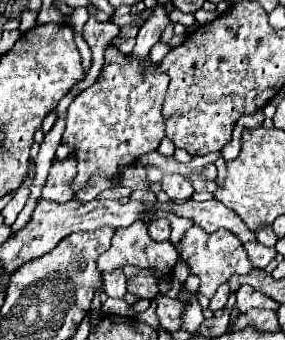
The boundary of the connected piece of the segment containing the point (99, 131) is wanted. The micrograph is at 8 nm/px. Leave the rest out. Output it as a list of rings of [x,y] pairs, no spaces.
[[[115,46],[105,50],[105,64],[99,80],[73,98],[67,110],[67,128],[63,132],[63,142],[75,146],[77,176],[73,180],[73,190],[81,190],[89,184],[93,174],[105,174],[115,178],[123,172],[123,166],[137,160],[139,156],[157,150],[159,142],[165,138],[165,118],[161,114],[163,96],[167,90],[167,76],[157,72],[145,60],[129,60]]]

